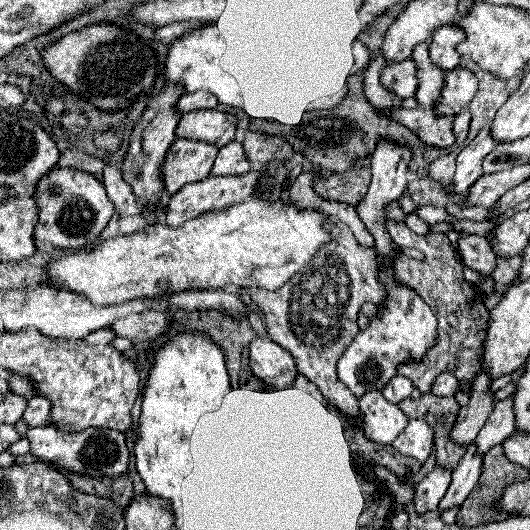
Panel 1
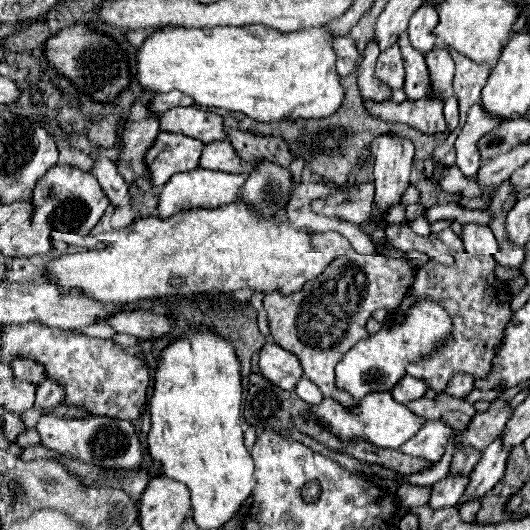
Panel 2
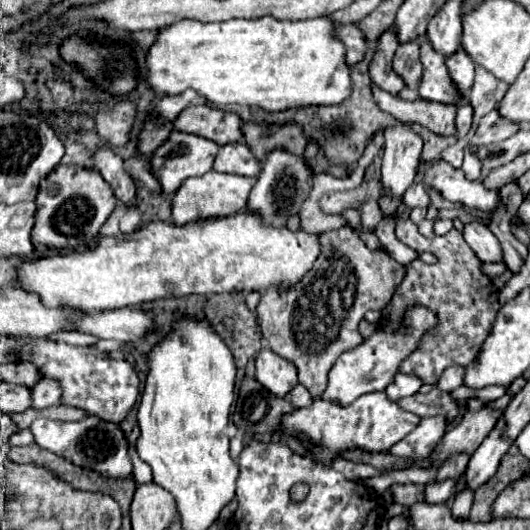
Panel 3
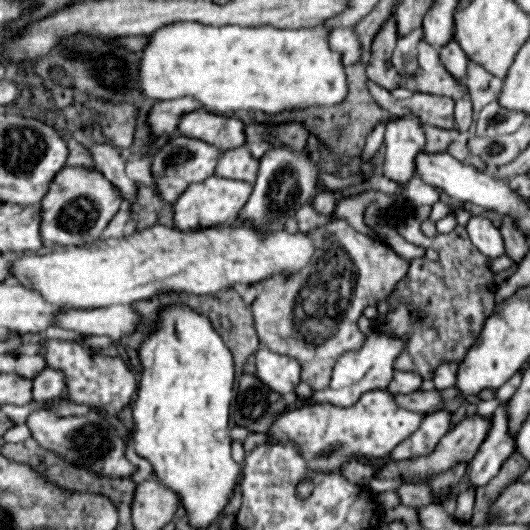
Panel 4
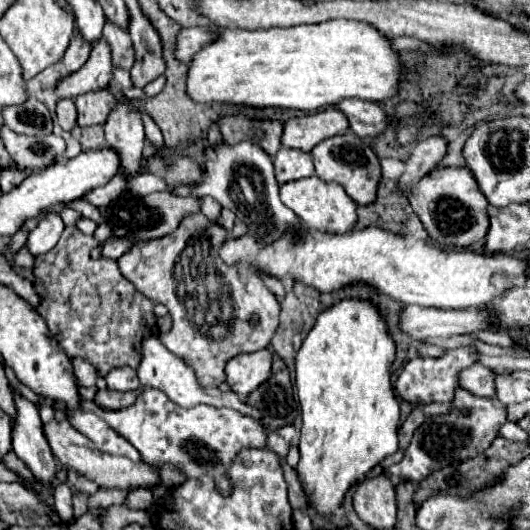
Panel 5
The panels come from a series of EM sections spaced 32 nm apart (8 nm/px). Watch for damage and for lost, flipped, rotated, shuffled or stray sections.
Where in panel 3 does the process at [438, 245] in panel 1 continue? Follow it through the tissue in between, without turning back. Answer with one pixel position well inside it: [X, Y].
[465, 296]

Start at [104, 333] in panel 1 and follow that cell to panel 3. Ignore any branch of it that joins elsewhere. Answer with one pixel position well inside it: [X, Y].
[75, 338]

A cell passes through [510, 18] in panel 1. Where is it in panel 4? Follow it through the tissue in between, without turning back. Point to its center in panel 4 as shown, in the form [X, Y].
[492, 29]

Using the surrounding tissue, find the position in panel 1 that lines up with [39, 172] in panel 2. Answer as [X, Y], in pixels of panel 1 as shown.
[41, 171]

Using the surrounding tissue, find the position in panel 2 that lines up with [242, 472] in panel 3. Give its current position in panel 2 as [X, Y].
[258, 466]

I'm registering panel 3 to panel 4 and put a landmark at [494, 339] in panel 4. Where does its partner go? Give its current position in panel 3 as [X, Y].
[501, 340]

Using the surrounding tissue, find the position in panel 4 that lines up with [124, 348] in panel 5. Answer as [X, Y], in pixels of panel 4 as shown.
[405, 348]

